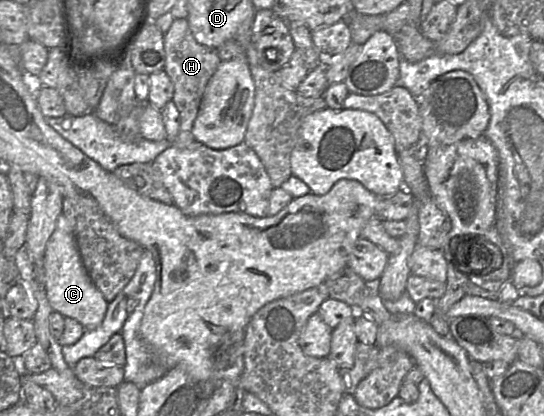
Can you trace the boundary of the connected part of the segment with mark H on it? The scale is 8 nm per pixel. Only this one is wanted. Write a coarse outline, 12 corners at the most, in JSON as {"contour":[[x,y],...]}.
{"contour":[[186,18],[164,35],[164,72],[180,116],[175,141],[195,141],[206,85],[221,63]]}

